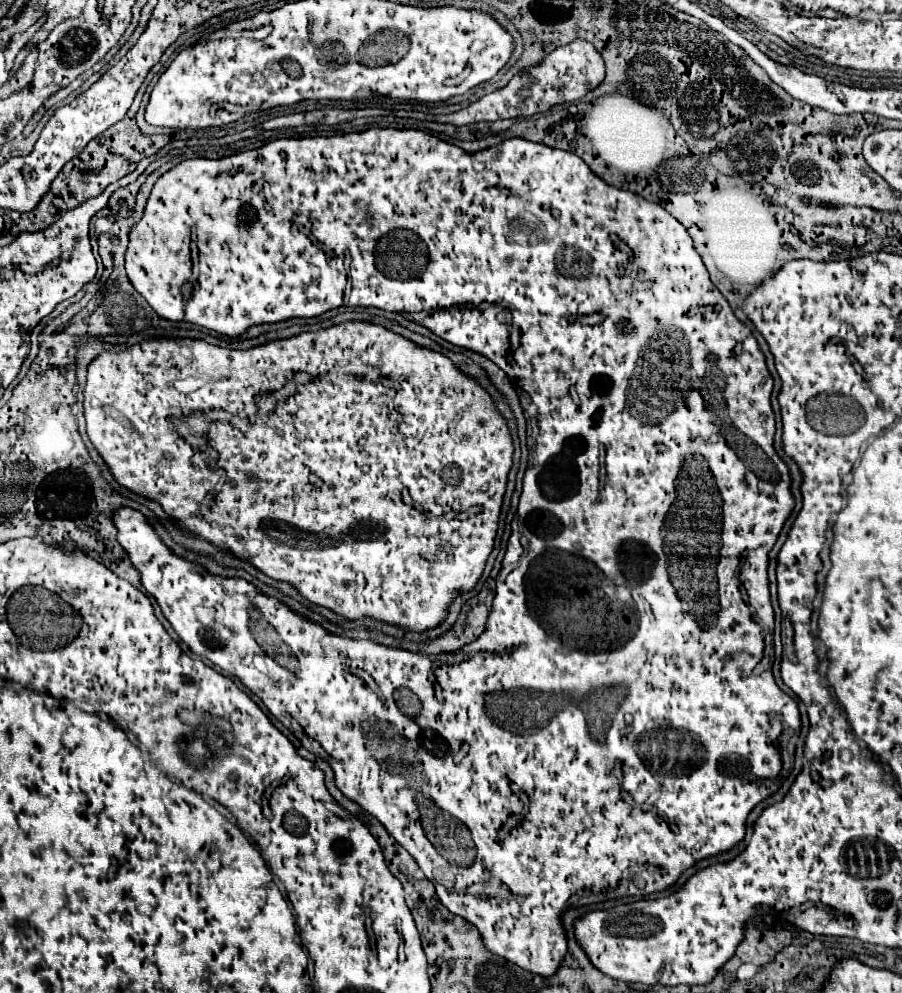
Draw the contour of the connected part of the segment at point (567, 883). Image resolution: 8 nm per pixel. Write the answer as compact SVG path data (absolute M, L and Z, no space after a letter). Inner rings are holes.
M368 129L362 133L332 137L276 139L260 149L242 151L216 161L188 159L178 163L156 181L146 211L130 233L126 273L136 291L160 317L170 321L190 321L222 335L240 335L250 325L276 323L292 317L316 317L330 309L348 305L348 301L366 301L366 307L380 307L414 319L452 345L466 343L466 349L492 359L504 371L506 355L514 357L512 379L516 387L530 397L532 405L538 407L536 417L526 417L530 467L524 475L518 511L512 519L512 535L508 539L502 571L496 577L496 599L488 627L484 635L466 645L464 651L426 657L382 647L372 641L334 637L320 625L292 613L278 599L258 593L254 585L244 579L224 579L206 573L196 563L182 563L182 559L158 539L142 513L134 509L120 509L114 515L120 545L128 551L130 561L142 575L144 589L154 595L176 635L192 653L208 659L222 671L234 673L242 685L260 697L266 709L298 737L304 749L326 759L334 771L336 787L348 799L374 815L414 857L426 877L434 883L442 905L474 923L482 933L488 951L494 951L536 975L554 975L554 967L558 967L566 955L566 935L560 923L560 913L568 907L568 901L572 903L574 897L590 893L596 895L604 893L608 887L616 887L618 875L622 875L632 863L646 865L642 871L646 873L646 895L662 891L676 883L682 871L692 867L696 861L728 851L744 839L748 813L754 805L772 795L783 779L782 757L778 751L780 745L776 741L780 739L782 727L790 727L796 733L800 731L800 713L796 701L774 683L770 669L754 675L764 651L764 635L752 621L740 591L744 589L748 595L768 595L768 551L774 547L778 533L794 507L794 497L790 493L788 467L772 447L776 421L770 407L772 377L766 369L764 355L752 331L736 319L724 295L710 281L688 231L678 219L666 213L658 203L650 203L632 191L622 191L604 183L574 153L552 149L544 143L510 137L494 147L466 153L464 149L418 129ZM710 361L714 361L712 367L720 373L712 375ZM600 451L606 453L604 483L600 481ZM674 499L674 533L666 535L666 515ZM590 563L594 563L596 569L590 569ZM714 597L720 605L716 623ZM254 621L266 621L276 629L300 663L298 675L278 665L258 645L252 635ZM404 687L422 703L418 717L408 717L400 711L398 693L402 695ZM566 689L584 689L584 695L588 697L578 697L578 693L568 695ZM626 713L634 717L630 725L624 719ZM408 779L416 787L418 805L414 801L412 787L408 787ZM522 795L530 795L530 815L526 815L526 823L522 823L522 827L508 829L508 821L524 811ZM442 873L454 875L454 883L450 883L450 879L436 879L436 875ZM492 879L498 879L508 893L474 895L474 887L486 887Z

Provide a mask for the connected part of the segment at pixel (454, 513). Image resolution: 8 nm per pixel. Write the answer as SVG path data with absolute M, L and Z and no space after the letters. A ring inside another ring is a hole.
M346 321L346 323L340 323L340 325L316 332L303 332L290 337L290 339L268 341L268 343L252 347L252 349L226 349L226 347L216 347L216 345L210 345L208 341L190 339L190 337L186 337L186 339L162 337L162 339L146 339L138 345L126 347L126 349L116 351L116 353L102 351L88 365L88 377L86 377L86 389L84 389L84 417L86 417L86 433L92 441L92 445L96 447L96 451L100 453L100 457L104 459L112 477L128 491L160 503L164 513L174 521L174 527L180 533L208 541L212 545L264 545L254 557L242 555L238 559L248 561L250 565L254 565L258 571L262 571L264 575L268 575L274 581L290 583L292 587L296 587L296 591L306 601L310 601L314 605L328 607L330 611L334 611L336 615L342 615L348 621L356 621L360 617L372 617L372 619L396 625L396 627L400 627L404 631L412 631L412 633L424 633L424 631L438 627L448 617L450 603L460 593L472 591L474 585L478 583L478 579L486 567L486 559L494 549L494 537L496 537L498 519L500 519L502 495L506 491L506 481L508 481L508 473L512 469L512 455L514 455L514 445L512 445L512 435L510 435L508 423L506 423L504 415L496 409L496 403L490 397L490 393L478 383L476 377L460 371L444 353L428 349L428 347L420 347L420 345L404 339L402 335L398 335L386 327L366 323L366 321ZM297 372L320 377L310 381L308 385L302 385L300 387L302 391L298 389L298 393L294 393L292 399L288 397L284 401L276 401L274 413L264 419L264 425L268 427L268 439L266 439L266 435L262 435L262 439L246 437L242 431L234 429L228 423L220 423L220 421L214 423L210 433L206 435L206 441L218 453L218 457L214 459L214 465L236 467L238 475L226 475L226 471L218 471L218 467L210 465L208 455L204 457L204 455L198 455L198 451L188 449L188 443L176 433L176 429L170 423L172 415L182 417L182 415L190 415L194 411L210 411L214 407L228 409L230 413L236 413L242 409L242 405L244 405L242 401L252 401L254 395L258 395L260 391L274 391L274 389L282 387L282 383L293 379ZM186 377L200 379L200 387L192 393L180 393L174 387L174 381L186 379ZM393 380L400 381L402 387L400 389L385 387L386 383ZM311 473L316 473L322 479L320 487L310 487L308 478ZM312 499L320 499L320 501L312 507ZM314 543L320 543L320 545L324 543L326 549L308 549L308 547L314 547Z

